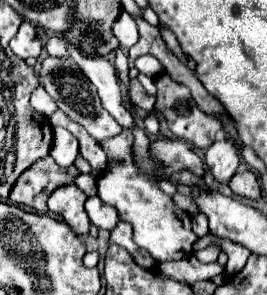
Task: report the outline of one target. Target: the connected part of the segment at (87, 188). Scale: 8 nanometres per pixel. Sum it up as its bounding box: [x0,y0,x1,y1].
[75,176,95,196]

